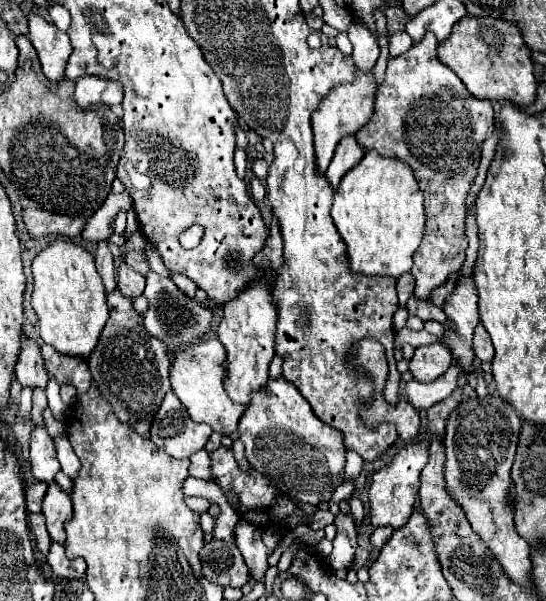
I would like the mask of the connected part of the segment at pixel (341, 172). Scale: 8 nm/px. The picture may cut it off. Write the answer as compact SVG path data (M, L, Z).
M349 136L349 138L343 138L335 150L335 156L325 172L325 176L329 178L331 186L337 188L341 178L365 156L365 150L361 150L359 142L355 136Z

